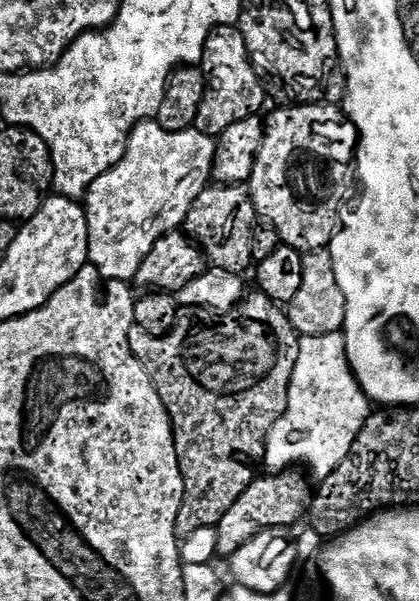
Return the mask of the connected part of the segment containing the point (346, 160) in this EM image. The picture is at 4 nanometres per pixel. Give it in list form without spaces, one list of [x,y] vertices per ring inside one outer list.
[[[321,103],[294,104],[291,108],[276,109],[270,120],[268,116],[265,121],[266,137],[256,158],[254,173],[248,181],[259,217],[276,226],[285,247],[294,248],[303,254],[329,249],[330,239],[340,227],[342,203],[350,192],[352,169],[356,164],[358,150],[358,127],[337,103]]]

